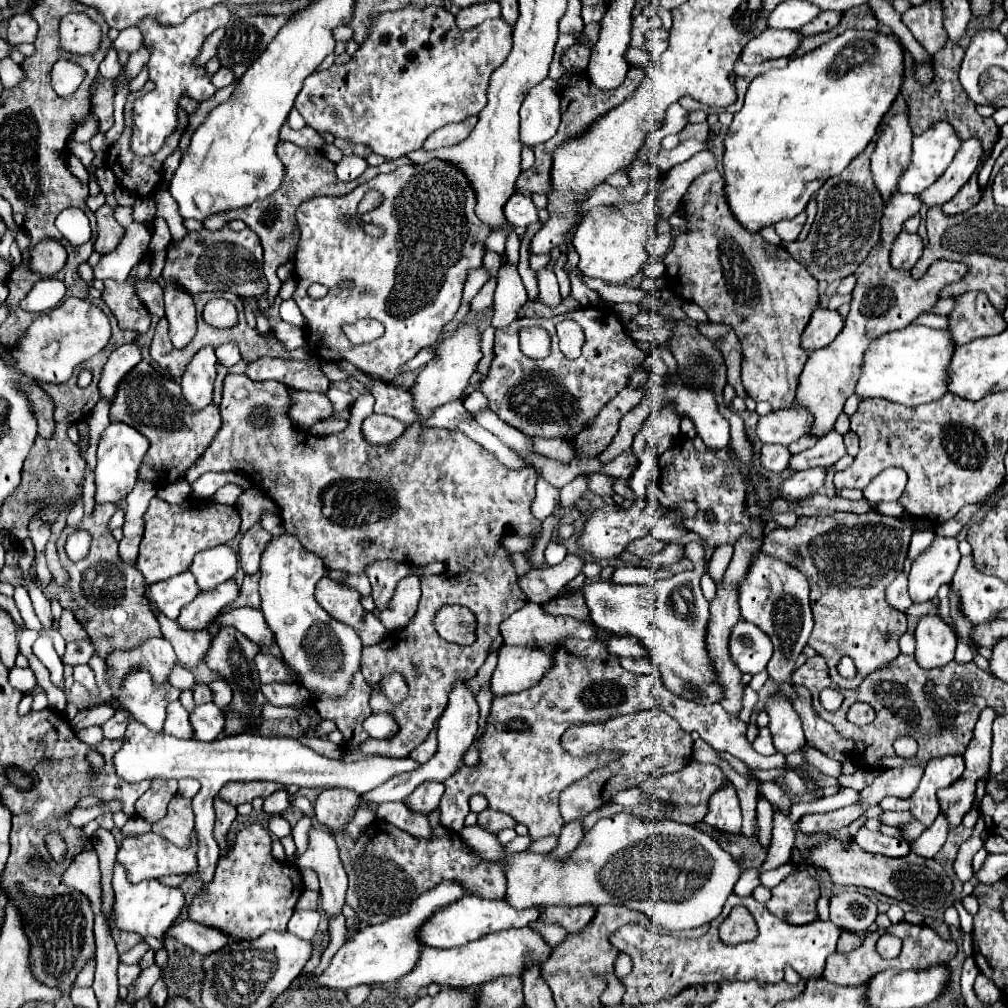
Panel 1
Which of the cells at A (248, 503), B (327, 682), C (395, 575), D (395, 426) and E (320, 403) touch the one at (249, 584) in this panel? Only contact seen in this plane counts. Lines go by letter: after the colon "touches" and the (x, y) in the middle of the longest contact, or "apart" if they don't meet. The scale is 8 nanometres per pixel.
A: apart
B: touches (258, 590)
C: apart
D: apart
E: apart

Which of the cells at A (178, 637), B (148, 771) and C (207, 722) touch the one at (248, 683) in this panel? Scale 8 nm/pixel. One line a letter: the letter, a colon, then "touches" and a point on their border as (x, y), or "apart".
A: touches (209, 648)
B: touches (241, 733)
C: touches (224, 721)

